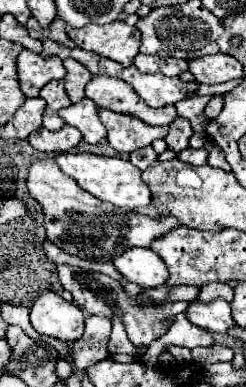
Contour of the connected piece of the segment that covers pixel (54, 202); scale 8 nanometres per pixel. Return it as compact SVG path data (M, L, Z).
M40 158L30 164L26 186L30 198L40 202L42 206L44 228L48 238L52 238L56 246L68 250L70 254L88 260L104 262L114 260L118 254L122 254L132 246L148 248L156 238L180 226L180 222L174 216L148 218L138 212L126 212L108 202L100 202L90 192L82 190L74 178L66 176L52 158Z

